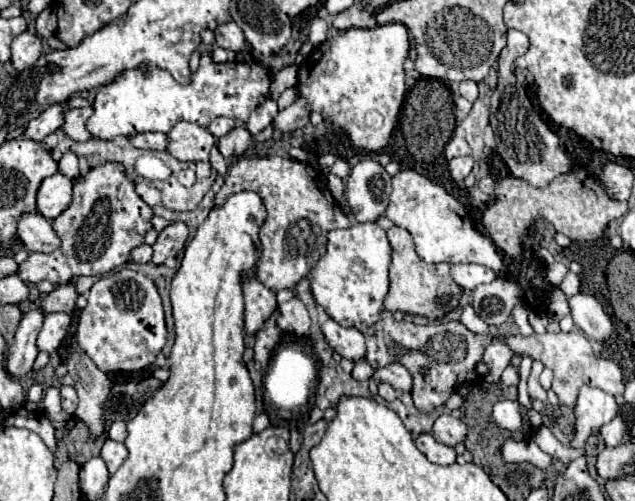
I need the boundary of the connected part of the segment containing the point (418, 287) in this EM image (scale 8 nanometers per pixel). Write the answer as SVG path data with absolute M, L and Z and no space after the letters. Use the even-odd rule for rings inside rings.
M393 226L391 230L387 230L387 238L393 248L393 262L389 268L391 284L389 284L389 294L385 298L385 310L403 314L421 314L425 318L441 318L453 308L457 308L461 298L461 288L453 282L449 274L449 264L423 262L415 252L411 234L401 226Z

